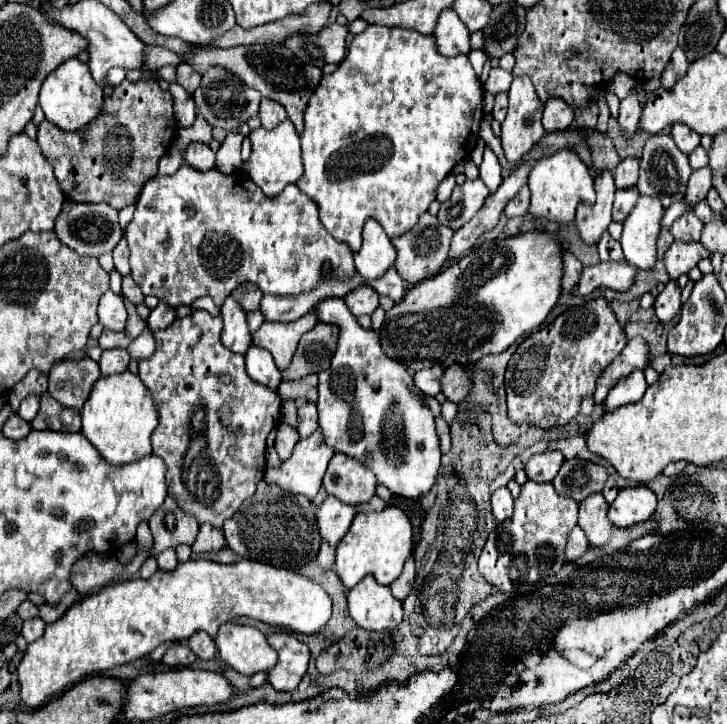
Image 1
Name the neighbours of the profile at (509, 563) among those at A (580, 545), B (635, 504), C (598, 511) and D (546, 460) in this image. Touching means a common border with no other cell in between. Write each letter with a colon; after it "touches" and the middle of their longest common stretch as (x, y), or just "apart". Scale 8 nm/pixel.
A: touches (566, 541)
B: apart
C: touches (578, 514)
D: touches (539, 482)

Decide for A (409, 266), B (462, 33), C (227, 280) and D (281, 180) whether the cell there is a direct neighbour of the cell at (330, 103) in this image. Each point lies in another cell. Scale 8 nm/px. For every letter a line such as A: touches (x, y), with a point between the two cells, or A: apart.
A: touches (411, 227)
B: touches (444, 54)
C: touches (319, 219)
D: touches (301, 158)

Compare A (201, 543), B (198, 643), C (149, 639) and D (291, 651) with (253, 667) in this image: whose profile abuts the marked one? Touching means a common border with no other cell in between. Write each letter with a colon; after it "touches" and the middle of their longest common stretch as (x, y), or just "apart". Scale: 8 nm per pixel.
A: apart
B: touches (215, 647)
C: touches (219, 627)
D: touches (277, 654)

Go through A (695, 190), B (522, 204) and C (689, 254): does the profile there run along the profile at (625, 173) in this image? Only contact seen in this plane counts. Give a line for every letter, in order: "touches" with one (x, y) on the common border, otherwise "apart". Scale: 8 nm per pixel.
A: apart
B: apart
C: apart

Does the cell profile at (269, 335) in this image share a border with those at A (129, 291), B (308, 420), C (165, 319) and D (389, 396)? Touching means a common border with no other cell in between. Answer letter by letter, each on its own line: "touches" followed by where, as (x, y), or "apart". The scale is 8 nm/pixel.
A: apart
B: apart
C: apart
D: touches (314, 315)

